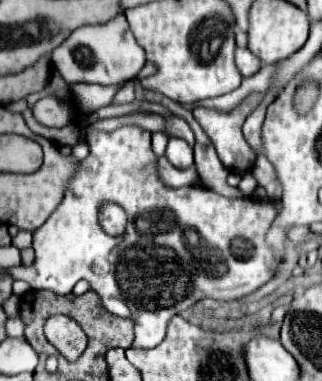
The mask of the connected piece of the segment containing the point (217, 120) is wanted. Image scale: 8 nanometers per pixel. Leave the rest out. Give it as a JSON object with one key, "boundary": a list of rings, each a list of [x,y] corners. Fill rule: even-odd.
{"boundary":[[[252,92],[248,94],[234,110],[230,112],[220,112],[220,110],[214,110],[214,108],[194,108],[194,118],[198,120],[198,124],[202,126],[202,130],[208,134],[208,138],[212,140],[216,152],[218,152],[218,158],[222,160],[222,164],[230,170],[230,172],[236,172],[236,174],[242,174],[246,170],[250,170],[256,161],[256,154],[252,152],[252,148],[248,146],[248,142],[244,140],[242,136],[242,124],[244,120],[248,118],[248,114],[252,114],[256,110],[256,106],[260,104],[262,100],[262,94],[258,92]]]}

